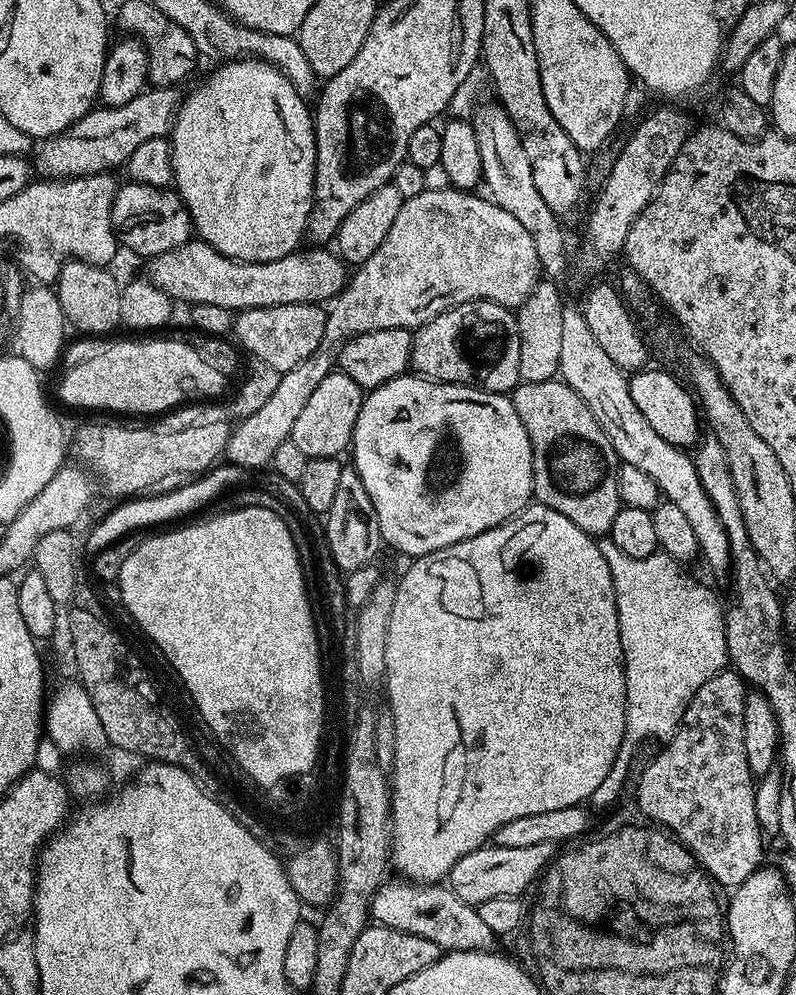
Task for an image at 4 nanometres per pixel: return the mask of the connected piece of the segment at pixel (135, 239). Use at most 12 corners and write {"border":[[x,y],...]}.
{"border":[[121,183],[116,239],[136,256],[193,239],[179,192]]}

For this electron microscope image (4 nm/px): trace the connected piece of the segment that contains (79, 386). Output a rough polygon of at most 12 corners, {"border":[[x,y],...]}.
{"border":[[187,339],[116,340],[60,380],[72,408],[140,416],[216,398]]}

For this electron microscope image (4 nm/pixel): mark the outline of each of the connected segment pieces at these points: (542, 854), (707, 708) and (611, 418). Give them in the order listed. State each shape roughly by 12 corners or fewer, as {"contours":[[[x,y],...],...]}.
{"contours":[[[557,845],[485,846],[458,858],[446,884],[473,906],[523,897]],[[735,670],[694,694],[636,800],[717,885],[761,867]],[[579,307],[562,318],[559,379],[617,457],[679,506],[714,571],[732,547],[693,457],[630,398],[624,369]]]}

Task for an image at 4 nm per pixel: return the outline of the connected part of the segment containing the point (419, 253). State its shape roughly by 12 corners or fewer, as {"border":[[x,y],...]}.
{"border":[[472,190],[405,199],[327,305],[320,349],[228,433],[271,465],[358,334],[415,330],[471,300],[513,310],[534,238]]}

